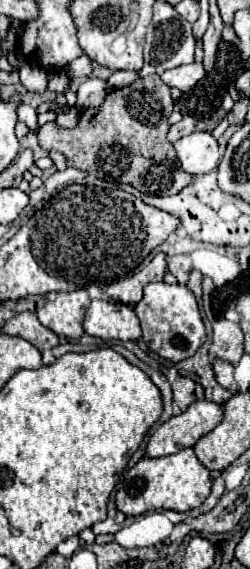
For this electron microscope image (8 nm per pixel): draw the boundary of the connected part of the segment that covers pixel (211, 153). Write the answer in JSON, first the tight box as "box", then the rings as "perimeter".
{"box":[176,132,220,176],"perimeter":[[[194,132],[186,138],[180,138],[176,144],[176,154],[182,164],[182,170],[192,176],[202,176],[212,172],[220,162],[218,142],[208,132]]]}

